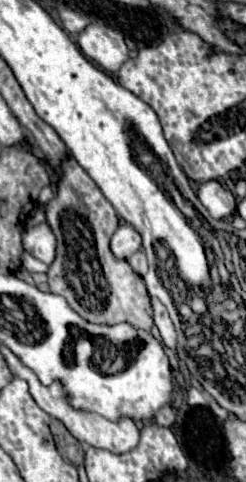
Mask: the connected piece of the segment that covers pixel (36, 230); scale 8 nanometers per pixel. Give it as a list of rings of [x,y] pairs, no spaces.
[[[46,223],[26,229],[22,235],[22,243],[30,255],[44,261],[46,265],[50,265],[54,261],[56,239],[54,239],[54,233],[50,231],[50,227]]]

